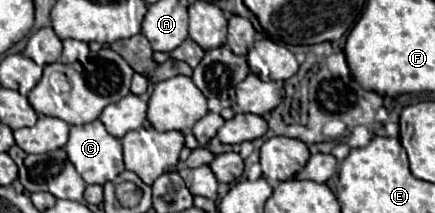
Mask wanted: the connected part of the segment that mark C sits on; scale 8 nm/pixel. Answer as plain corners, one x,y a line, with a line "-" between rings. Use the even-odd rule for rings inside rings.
94,120
90,124
70,128
70,140
66,144
66,154
68,154
70,162
74,164
74,168
78,170
78,174
86,180
86,184
102,186
102,184
114,180
124,170
120,148
122,148
120,140
110,136
100,120

